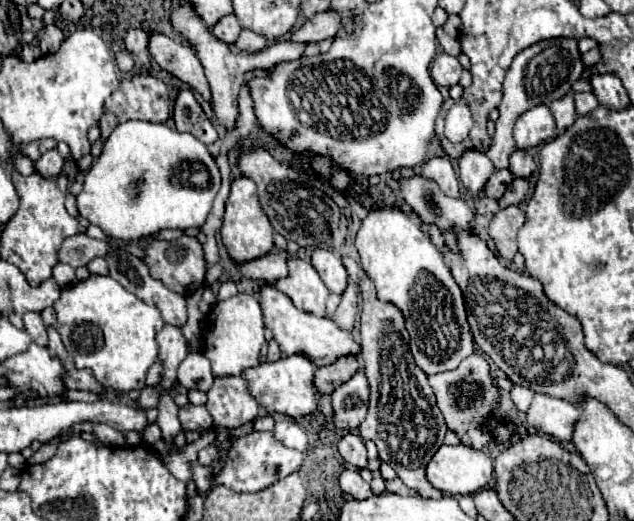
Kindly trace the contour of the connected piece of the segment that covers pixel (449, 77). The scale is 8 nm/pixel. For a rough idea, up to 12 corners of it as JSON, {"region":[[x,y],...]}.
{"region":[[456,56],[434,58],[432,80],[446,88],[458,84],[462,66]]}

